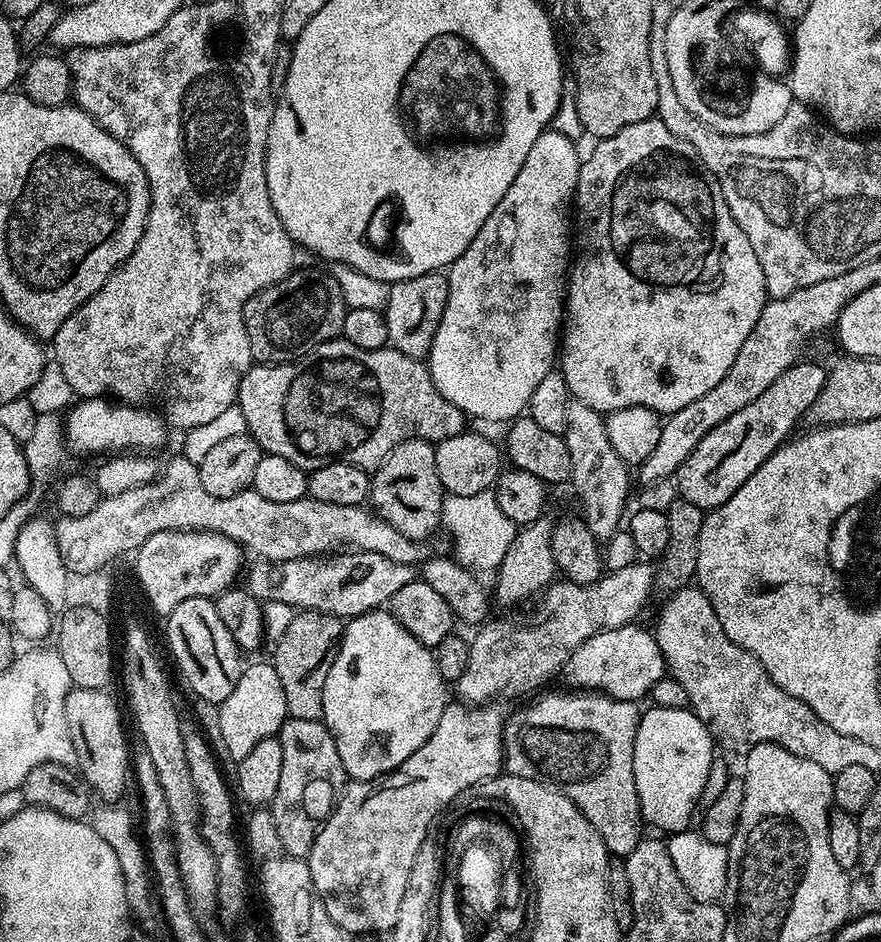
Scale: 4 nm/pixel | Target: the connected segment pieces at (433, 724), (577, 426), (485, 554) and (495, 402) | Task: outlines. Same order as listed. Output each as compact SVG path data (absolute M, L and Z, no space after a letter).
M373 610L361 616L351 617L347 621L344 636L340 640L340 649L336 651L336 657L330 666L330 674L326 674L326 682L322 690L322 710L324 711L322 719L325 726L332 732L334 742L338 746L338 754L342 758L345 773L352 780L373 780L376 776L385 776L388 772L395 770L399 764L406 762L406 758L410 758L410 754L414 754L414 750L418 750L418 746L422 746L422 742L426 742L426 738L430 738L430 734L434 734L434 730L438 726L438 718L442 718L446 707L444 688L446 688L446 681L442 678L442 674L438 674L435 655L425 648L422 642L418 642L418 638L414 638L414 634L410 634L410 630L403 628L393 618L391 611Z
M569 399L566 430L562 434L566 450L570 450L572 463L570 488L576 491L576 496L584 507L582 513L584 524L601 542L607 542L615 532L621 531L622 521L626 516L624 507L628 504L628 471L630 471L629 465L611 445L605 421L605 417L590 410L590 406Z
M492 490L469 496L445 495L442 528L452 535L450 552L454 559L477 574L492 574L499 569L502 558L506 558L506 550L510 550L518 531L517 524L502 514L496 493Z
M545 130L540 133L538 142L530 146L530 154L526 154L526 162L522 162L522 170L518 170L518 178L510 182L510 190L502 194L502 202L494 206L490 218L478 230L478 234L466 246L466 250L447 269L448 297L446 298L446 310L442 314L442 322L438 322L438 330L434 334L434 342L430 346L426 357L428 373L432 375L432 385L454 406L464 411L465 417L477 416L480 420L504 420L511 422L527 409L530 402L530 394L534 394L538 382L546 378L554 370L558 360L558 345L562 340L562 325L564 323L564 309L566 307L566 281L570 271L570 209L574 204L576 195L576 183L582 163L581 153L576 153L577 146L570 137L553 130Z

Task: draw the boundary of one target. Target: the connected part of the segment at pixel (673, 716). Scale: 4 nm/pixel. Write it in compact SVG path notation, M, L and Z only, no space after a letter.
M655 706L649 707L649 712L645 711L640 717L640 725L636 731L634 738L634 786L638 786L638 798L640 799L640 815L649 825L653 824L656 828L661 828L664 834L671 834L674 832L683 832L689 827L688 819L692 816L692 811L698 808L700 804L700 795L706 786L706 774L710 770L712 761L714 759L714 741L711 734L708 733L708 727L696 717L695 712L688 708L657 708Z

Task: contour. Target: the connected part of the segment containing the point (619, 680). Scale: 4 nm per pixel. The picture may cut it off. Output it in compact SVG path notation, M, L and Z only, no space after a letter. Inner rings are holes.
M636 622L623 624L614 630L602 630L586 638L586 642L582 642L582 646L578 646L578 650L574 650L572 657L564 663L562 676L565 676L573 684L569 685L576 690L591 690L605 696L613 696L616 700L643 701L643 696L645 699L651 693L652 687L665 676L666 665L655 635L649 629L647 632L638 625L639 623Z

